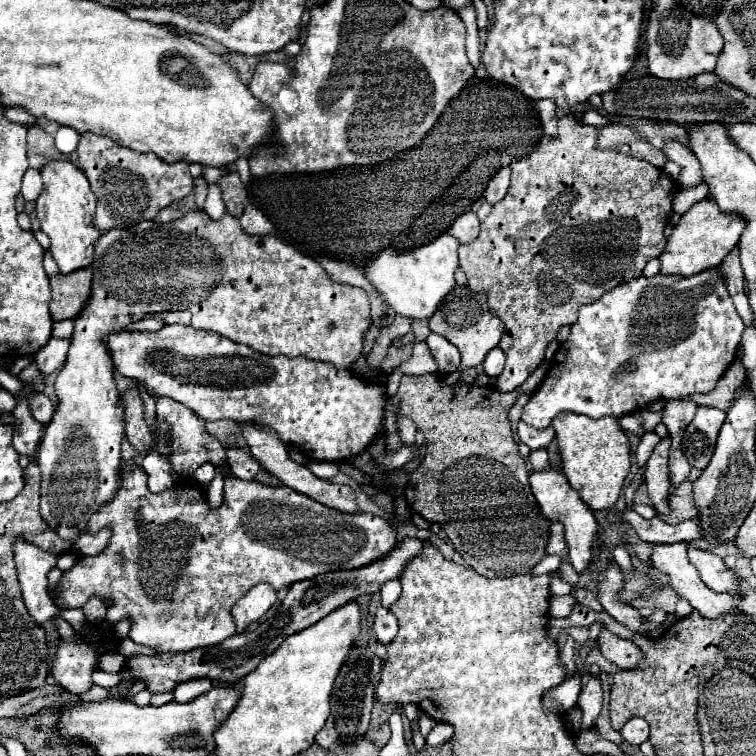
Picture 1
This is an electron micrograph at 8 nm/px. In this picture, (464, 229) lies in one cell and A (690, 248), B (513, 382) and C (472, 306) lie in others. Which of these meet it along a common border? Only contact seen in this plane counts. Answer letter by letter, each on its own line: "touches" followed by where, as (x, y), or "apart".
A: apart
B: touches (475, 237)
C: apart

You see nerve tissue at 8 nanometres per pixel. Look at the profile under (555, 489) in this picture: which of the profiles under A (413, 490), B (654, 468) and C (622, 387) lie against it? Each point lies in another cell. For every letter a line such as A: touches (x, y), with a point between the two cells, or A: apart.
A: touches (537, 501)
B: apart
C: apart

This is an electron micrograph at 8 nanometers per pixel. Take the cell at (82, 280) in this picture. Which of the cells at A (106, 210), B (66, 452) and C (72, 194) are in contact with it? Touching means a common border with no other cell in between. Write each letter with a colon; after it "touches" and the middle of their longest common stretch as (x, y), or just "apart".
A: apart
B: touches (90, 293)
C: touches (74, 271)

